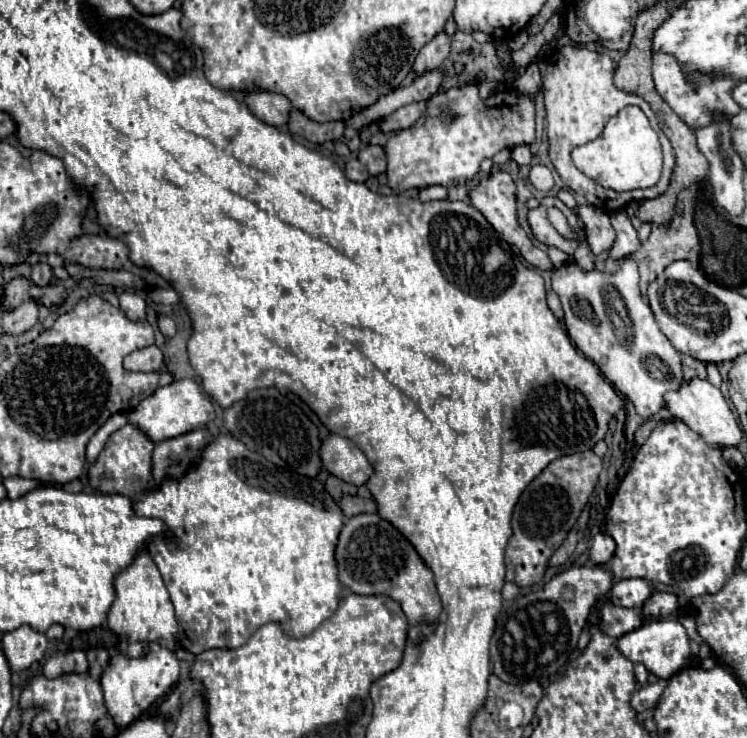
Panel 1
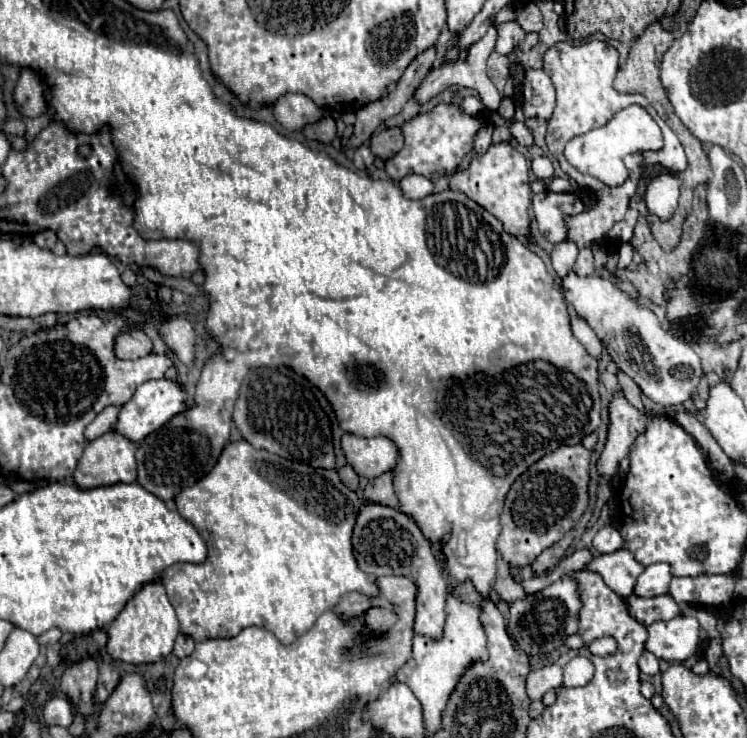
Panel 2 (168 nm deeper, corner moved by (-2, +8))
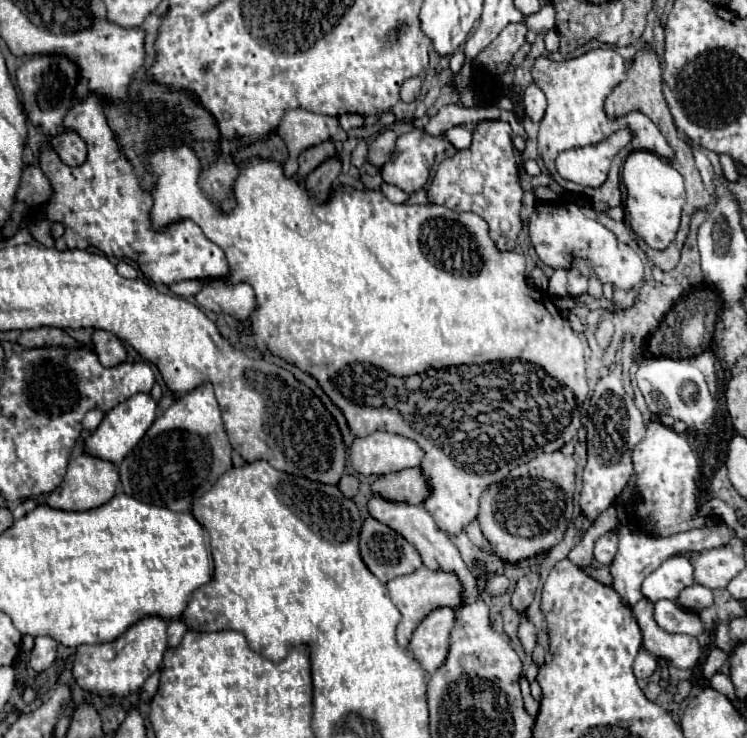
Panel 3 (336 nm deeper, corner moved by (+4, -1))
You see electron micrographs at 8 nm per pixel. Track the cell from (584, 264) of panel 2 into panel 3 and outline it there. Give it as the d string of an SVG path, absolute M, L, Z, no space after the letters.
M569 269L567 293L573 295L573 297L579 297L579 295L587 293L587 277L583 277L583 275L579 273L579 269Z

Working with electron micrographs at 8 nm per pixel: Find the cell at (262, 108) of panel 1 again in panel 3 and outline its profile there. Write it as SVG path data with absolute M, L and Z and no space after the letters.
M291 109L283 115L277 127L277 135L285 141L289 149L289 159L295 161L303 149L331 139L337 133L337 129L337 117L317 115L307 109Z

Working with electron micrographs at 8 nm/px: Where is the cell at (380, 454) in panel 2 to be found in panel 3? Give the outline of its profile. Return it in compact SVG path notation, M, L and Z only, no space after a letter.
M371 433L365 439L355 439L349 447L349 461L355 473L385 475L407 467L417 467L423 453L415 441L393 433Z

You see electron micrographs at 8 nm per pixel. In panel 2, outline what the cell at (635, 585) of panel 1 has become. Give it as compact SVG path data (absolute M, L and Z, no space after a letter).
M665 562L651 564L645 568L645 572L637 578L635 594L643 598L653 598L653 596L663 596L669 592L669 584L673 580L671 566Z

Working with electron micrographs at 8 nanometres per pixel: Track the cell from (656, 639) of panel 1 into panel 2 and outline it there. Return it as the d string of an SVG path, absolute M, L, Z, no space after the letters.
M679 616L669 622L647 626L649 640L645 648L667 662L683 662L697 652L699 622L689 616Z

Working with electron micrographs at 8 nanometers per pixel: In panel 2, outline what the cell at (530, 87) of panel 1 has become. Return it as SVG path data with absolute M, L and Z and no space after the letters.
M529 70L523 80L525 118L549 118L555 108L555 88L543 70Z

